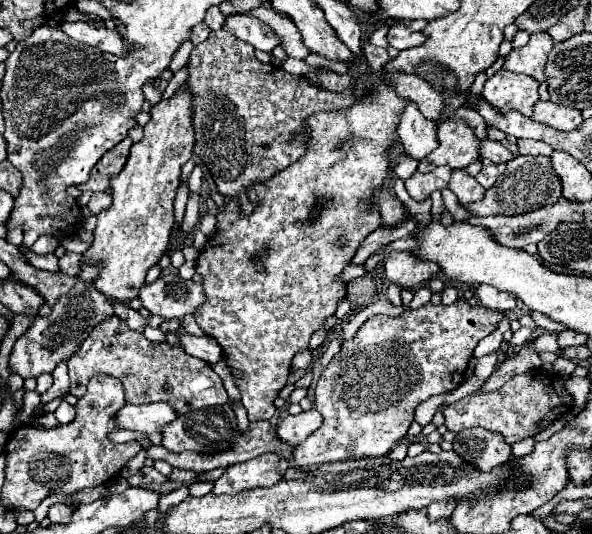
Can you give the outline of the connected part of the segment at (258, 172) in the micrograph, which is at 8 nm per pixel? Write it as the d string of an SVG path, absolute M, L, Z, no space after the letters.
M212 31L204 43L192 49L188 61L188 87L194 95L194 129L196 129L196 145L194 153L204 161L210 169L212 179L218 191L224 197L234 197L244 193L246 187L254 183L268 181L280 169L286 169L290 163L304 155L304 139L294 137L304 129L304 121L312 113L344 109L354 103L354 93L340 95L336 91L316 89L308 77L290 75L280 65L264 65L254 57L254 47L236 39L232 31Z

